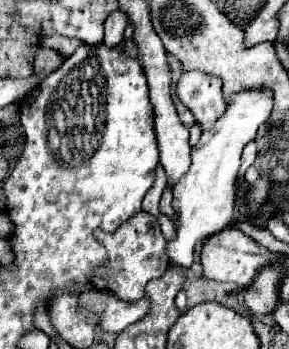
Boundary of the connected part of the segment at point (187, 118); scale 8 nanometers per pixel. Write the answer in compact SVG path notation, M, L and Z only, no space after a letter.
M175 82L175 88L171 90L171 98L173 98L173 102L175 102L175 108L177 108L177 114L179 114L179 118L181 118L181 122L185 124L185 126L191 126L193 122L195 122L195 118L193 118L193 114L189 112L189 110L185 110L185 106L179 102L179 98L177 98L177 82Z

